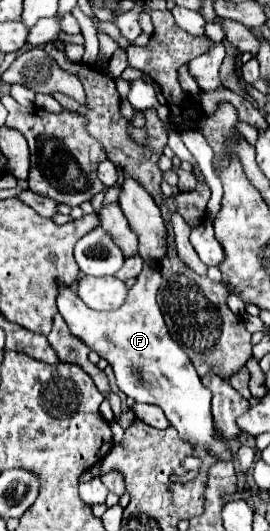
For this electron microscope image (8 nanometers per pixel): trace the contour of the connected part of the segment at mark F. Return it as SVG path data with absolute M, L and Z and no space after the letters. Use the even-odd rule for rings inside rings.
M146 262L144 270L140 272L140 276L136 280L136 284L128 292L128 300L126 300L126 306L122 306L122 310L94 312L70 288L62 288L60 290L60 294L58 294L58 310L60 310L62 318L66 320L68 328L74 332L74 336L78 336L82 342L86 342L90 346L90 350L98 352L112 366L112 370L116 374L116 384L128 398L134 398L136 402L160 406L164 410L170 426L174 426L178 430L182 440L188 440L190 444L206 446L212 452L212 456L216 456L218 460L230 460L232 458L230 456L230 446L226 442L222 442L220 436L216 436L216 430L212 426L210 390L206 390L206 386L202 386L192 362L186 358L184 350L170 338L170 334L166 330L164 318L162 318L160 308L156 304L156 292L158 292L160 280L162 278L158 274L156 262Z

